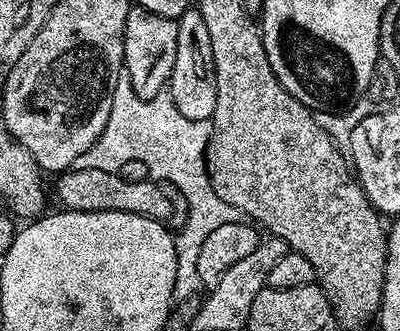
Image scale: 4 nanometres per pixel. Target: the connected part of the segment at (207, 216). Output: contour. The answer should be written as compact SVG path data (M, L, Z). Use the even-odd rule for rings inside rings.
M120 79L113 91L111 118L105 131L99 136L97 151L89 157L96 169L122 170L130 161L140 161L150 176L160 183L172 185L185 199L187 221L175 237L177 251L177 279L175 280L176 302L200 292L203 280L196 273L195 256L209 231L217 231L221 223L240 220L241 214L229 203L225 203L213 191L207 174L207 141L211 138L211 127L206 121L185 119L166 92L158 93L153 99L141 99L133 91L130 81Z

